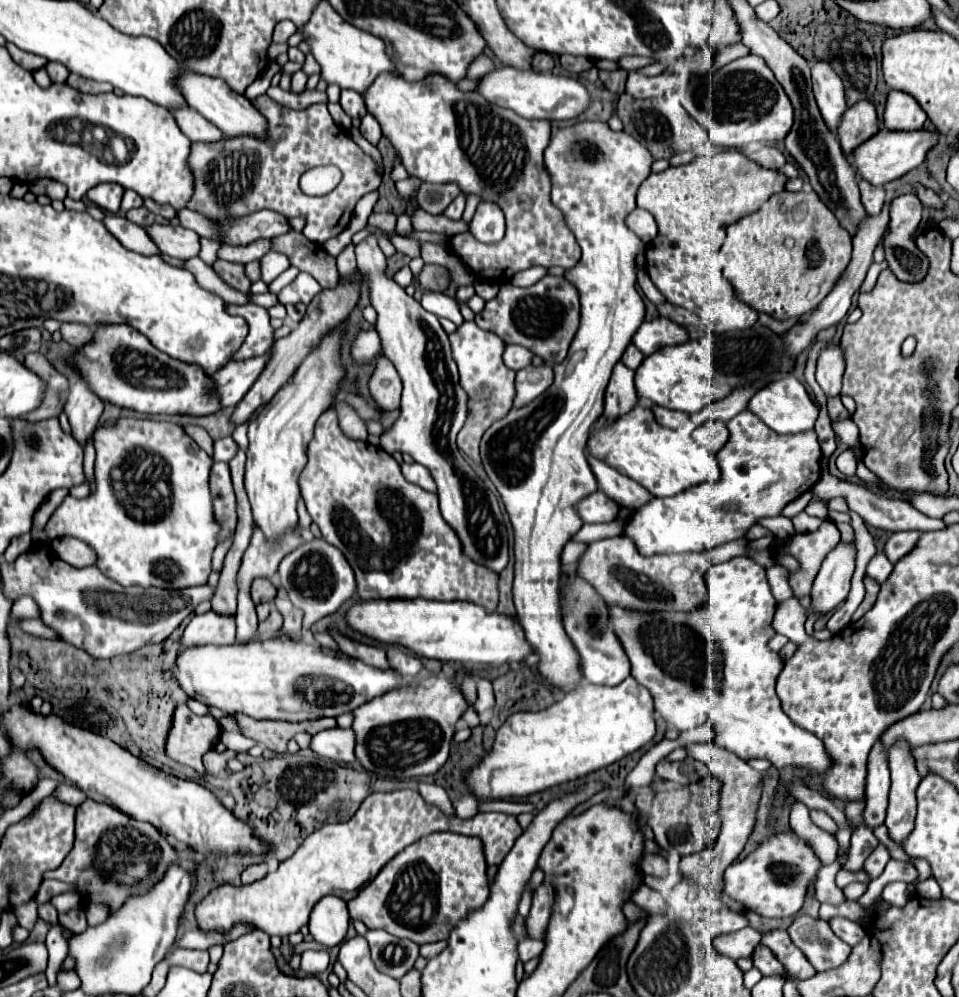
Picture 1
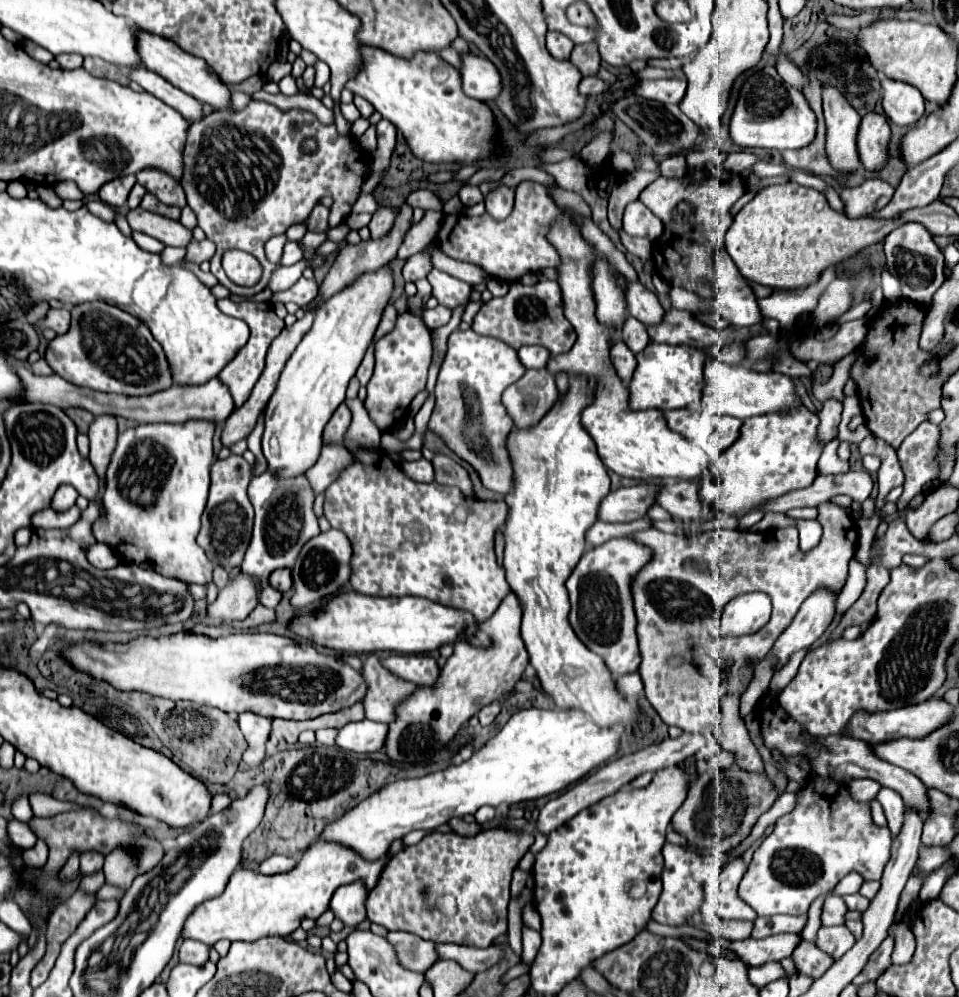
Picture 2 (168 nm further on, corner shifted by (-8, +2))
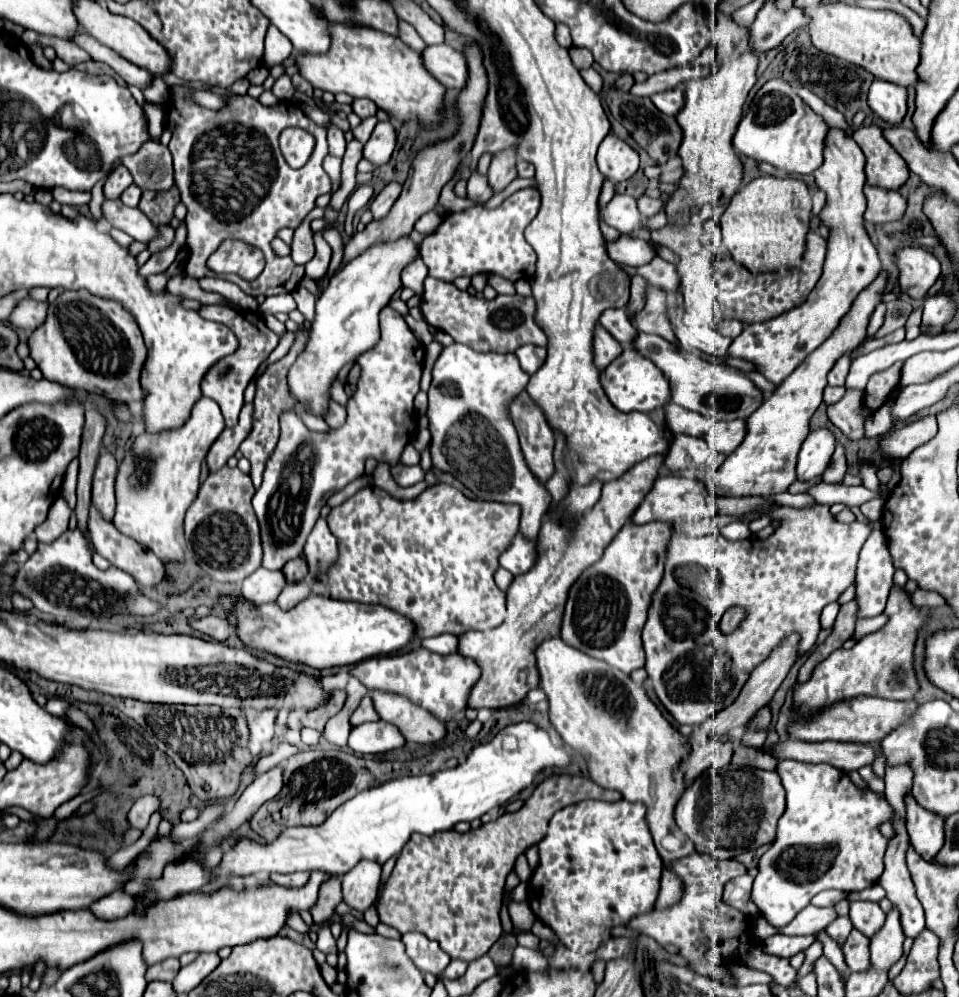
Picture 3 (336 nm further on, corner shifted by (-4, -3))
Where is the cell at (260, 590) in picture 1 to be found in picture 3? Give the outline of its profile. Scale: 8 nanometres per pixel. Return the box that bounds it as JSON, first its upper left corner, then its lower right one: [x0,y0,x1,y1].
[282,558,308,584]

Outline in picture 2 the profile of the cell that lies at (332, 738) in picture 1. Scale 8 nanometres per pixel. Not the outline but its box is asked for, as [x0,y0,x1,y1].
[336,719,388,753]

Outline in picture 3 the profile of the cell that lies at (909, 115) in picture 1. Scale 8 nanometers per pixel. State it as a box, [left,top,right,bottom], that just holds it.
[868,80,908,124]

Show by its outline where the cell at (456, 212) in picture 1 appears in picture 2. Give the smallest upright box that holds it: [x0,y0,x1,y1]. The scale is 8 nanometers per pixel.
[458,185,484,207]

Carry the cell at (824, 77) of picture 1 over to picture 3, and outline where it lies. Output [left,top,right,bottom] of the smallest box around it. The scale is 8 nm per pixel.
[728,128,880,384]

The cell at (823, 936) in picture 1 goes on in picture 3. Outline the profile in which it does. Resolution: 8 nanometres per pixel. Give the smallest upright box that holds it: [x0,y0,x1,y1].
[826,916,852,946]

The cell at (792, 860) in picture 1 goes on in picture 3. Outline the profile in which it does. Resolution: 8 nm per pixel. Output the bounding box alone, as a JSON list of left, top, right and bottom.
[752,760,892,926]

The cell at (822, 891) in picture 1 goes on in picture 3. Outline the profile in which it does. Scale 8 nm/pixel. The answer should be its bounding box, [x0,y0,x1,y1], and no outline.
[850,902,886,938]

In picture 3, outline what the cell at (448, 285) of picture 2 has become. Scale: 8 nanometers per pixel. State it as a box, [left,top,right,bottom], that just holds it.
[422,276,548,352]

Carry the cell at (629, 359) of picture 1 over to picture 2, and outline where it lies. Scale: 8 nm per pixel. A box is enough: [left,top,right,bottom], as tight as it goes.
[620,317,650,353]

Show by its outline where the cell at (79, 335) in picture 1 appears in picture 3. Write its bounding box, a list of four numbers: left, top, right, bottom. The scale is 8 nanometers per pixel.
[10,298,48,332]

